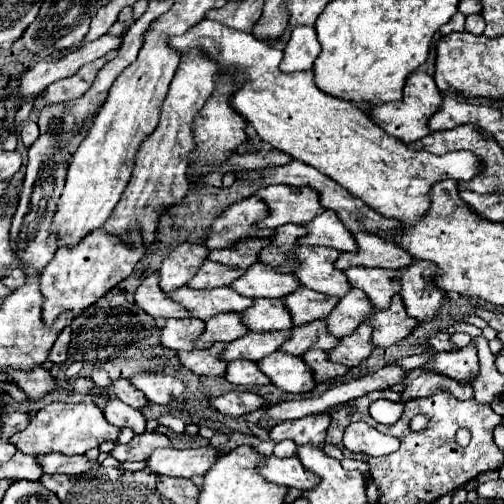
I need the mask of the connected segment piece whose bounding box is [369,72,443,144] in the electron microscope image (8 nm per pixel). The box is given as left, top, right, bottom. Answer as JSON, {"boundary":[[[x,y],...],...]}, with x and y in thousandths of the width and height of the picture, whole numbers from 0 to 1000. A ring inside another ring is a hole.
{"boundary":[[[819,143],[808,155],[804,171],[800,171],[800,194],[792,202],[736,210],[732,230],[772,270],[784,270],[796,282],[812,286],[812,282],[823,282],[823,278],[831,278],[831,274],[839,274],[839,270],[847,270],[855,262],[847,254],[847,242],[851,242],[851,230],[859,230],[859,222],[867,222],[867,214],[875,210],[875,198],[879,198],[879,190],[875,190],[875,183],[871,183],[859,151],[851,151],[843,143]]]}

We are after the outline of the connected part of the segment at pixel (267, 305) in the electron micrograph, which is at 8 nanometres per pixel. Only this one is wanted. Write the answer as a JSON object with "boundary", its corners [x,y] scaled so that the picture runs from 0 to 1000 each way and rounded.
{"boundary":[[[506,591],[502,607],[474,623],[478,623],[478,639],[502,659],[573,655],[581,647],[573,619],[565,619],[565,607],[558,607],[554,595]]]}

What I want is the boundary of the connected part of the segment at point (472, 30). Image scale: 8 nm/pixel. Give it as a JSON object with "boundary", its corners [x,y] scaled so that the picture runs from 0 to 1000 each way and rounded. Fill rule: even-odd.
{"boundary":[[[937,28],[925,34],[921,62],[944,71],[956,69],[964,44],[954,28]]]}

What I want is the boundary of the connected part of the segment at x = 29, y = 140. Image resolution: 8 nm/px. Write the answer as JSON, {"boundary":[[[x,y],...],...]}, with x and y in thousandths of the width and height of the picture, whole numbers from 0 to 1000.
{"boundary":[[[54,238],[54,242],[42,250],[38,270],[42,270],[46,286],[50,286],[54,294],[62,294],[62,286],[77,274],[77,254],[73,254],[73,246],[69,246],[65,238]]]}

